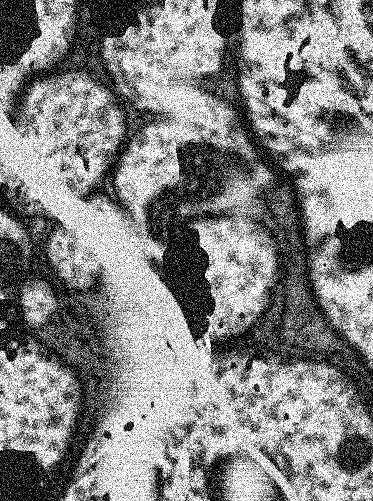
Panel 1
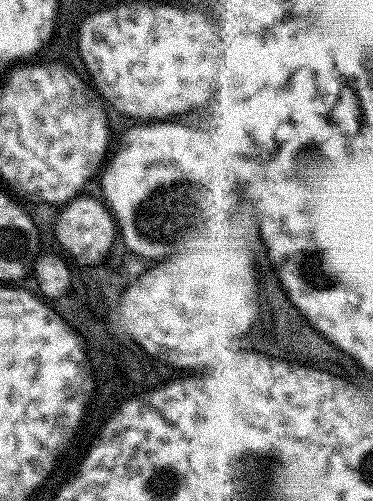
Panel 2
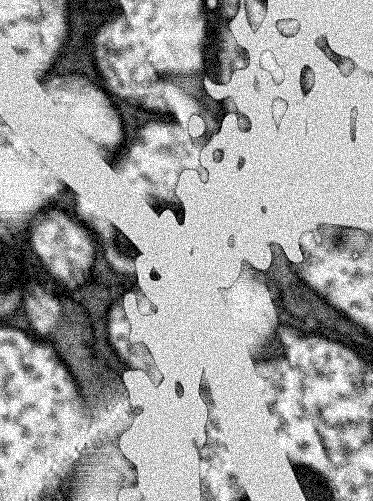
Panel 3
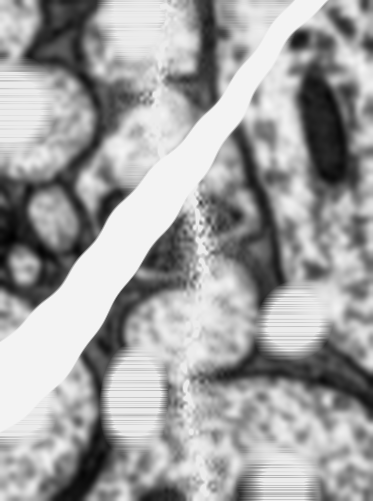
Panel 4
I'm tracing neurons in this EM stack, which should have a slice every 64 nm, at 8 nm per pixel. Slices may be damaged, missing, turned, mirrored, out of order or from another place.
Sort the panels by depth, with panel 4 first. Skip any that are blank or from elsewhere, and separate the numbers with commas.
4, 3, 1, 2

